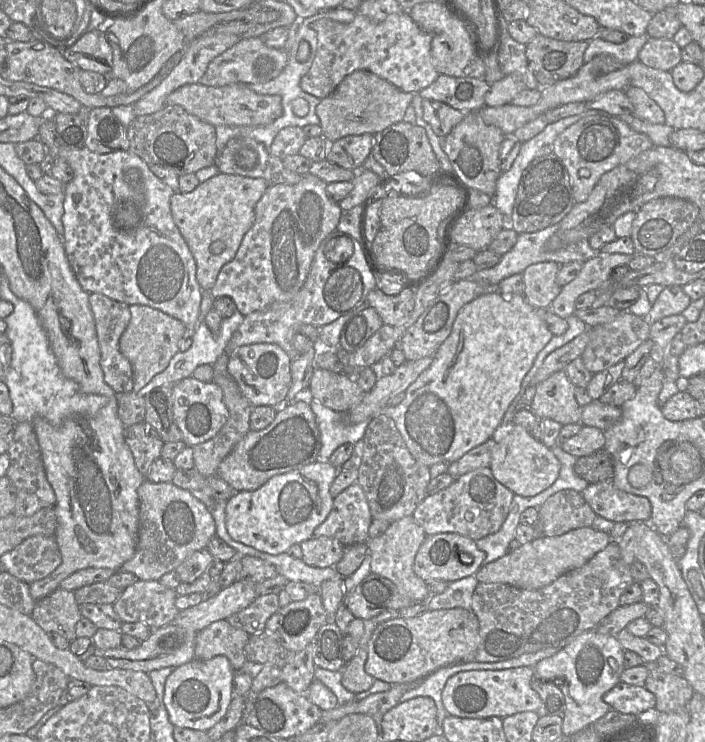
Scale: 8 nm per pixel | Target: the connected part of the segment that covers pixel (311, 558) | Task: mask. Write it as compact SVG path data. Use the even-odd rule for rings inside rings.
M321 536L312 537L301 544L303 561L313 567L335 567L342 559L344 546L336 539Z

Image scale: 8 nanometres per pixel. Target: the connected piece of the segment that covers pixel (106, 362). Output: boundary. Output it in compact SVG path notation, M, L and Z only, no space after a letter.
M99 293L89 294L89 305L95 321L104 381L116 394L129 393L133 390L133 367L119 349L120 338L131 318L129 306Z

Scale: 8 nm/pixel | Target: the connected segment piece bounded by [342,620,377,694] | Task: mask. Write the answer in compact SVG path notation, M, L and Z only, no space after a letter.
M369 620L365 622L365 633L359 640L359 649L356 655L346 664L342 670L343 686L354 694L369 690L376 678L365 671L368 658L368 644L374 629L377 626Z

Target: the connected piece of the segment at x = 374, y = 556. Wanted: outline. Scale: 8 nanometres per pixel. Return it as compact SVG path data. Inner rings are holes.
M406 516L391 523L382 535L366 542L371 555L371 572L392 581L402 594L415 602L425 602L431 596L427 583L414 572L415 557L426 536L414 516Z

